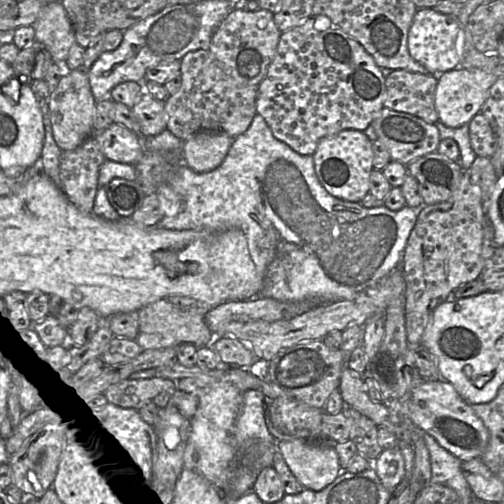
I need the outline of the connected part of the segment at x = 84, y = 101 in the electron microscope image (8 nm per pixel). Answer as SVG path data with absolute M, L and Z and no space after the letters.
M71 70L59 80L49 94L49 115L52 133L56 144L62 151L73 150L93 132L96 117L96 101L91 92L88 72Z

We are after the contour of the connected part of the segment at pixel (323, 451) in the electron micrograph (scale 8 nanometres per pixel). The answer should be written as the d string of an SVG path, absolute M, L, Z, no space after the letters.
M303 439L276 443L291 472L308 490L321 491L342 472L334 444Z

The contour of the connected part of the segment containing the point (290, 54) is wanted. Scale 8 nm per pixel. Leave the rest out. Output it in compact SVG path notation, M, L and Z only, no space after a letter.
M321 15L317 17L312 16L301 25L282 32L274 59L268 66L265 77L258 85L256 111L265 119L275 138L284 142L301 155L313 156L318 143L326 136L346 129L364 131L384 108L384 100L385 77L381 69L375 63L373 57L364 49L360 43L350 37L344 30L332 25L332 22L326 16Z

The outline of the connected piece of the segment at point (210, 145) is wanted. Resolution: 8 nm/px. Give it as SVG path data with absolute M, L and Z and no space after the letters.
M197 132L183 141L182 161L196 172L210 172L221 165L233 139L223 132Z

